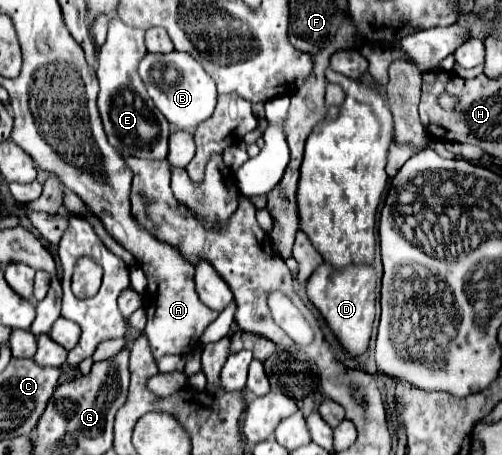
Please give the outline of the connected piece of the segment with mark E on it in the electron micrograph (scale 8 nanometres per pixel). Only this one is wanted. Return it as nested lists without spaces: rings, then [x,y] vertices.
[[[112,17],[108,27],[108,39],[100,47],[98,55],[98,109],[110,145],[122,155],[134,155],[142,159],[166,159],[170,135],[168,121],[154,107],[146,93],[146,87],[142,85],[142,79],[136,73],[136,67],[144,55],[144,31],[124,25],[118,17]]]

